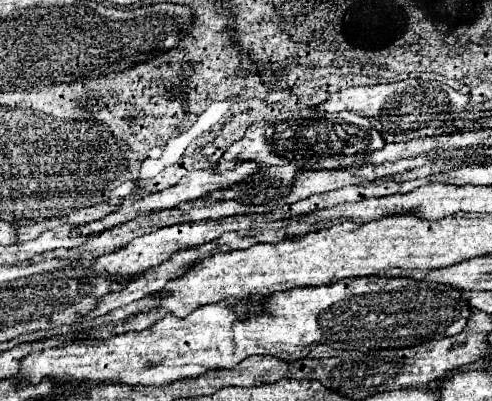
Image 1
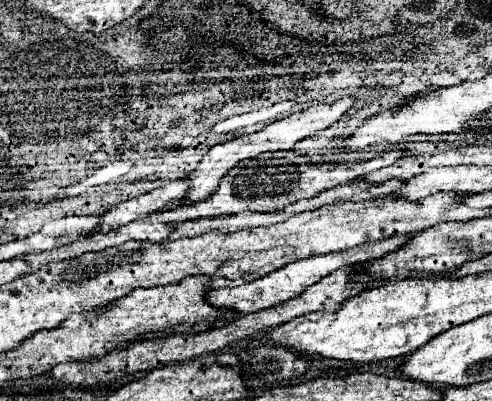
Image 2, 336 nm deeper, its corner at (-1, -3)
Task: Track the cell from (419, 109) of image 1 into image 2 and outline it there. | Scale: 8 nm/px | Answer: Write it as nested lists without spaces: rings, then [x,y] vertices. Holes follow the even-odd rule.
[[[344,97],[344,99],[340,99],[340,101],[332,103],[332,105],[312,105],[312,107],[304,109],[304,111],[300,111],[300,113],[294,113],[294,115],[290,115],[290,117],[284,117],[284,119],[280,119],[280,121],[274,121],[274,123],[266,125],[262,131],[256,131],[256,133],[252,133],[252,135],[242,135],[242,137],[236,137],[236,139],[230,139],[230,141],[224,141],[224,143],[214,145],[214,147],[202,157],[202,161],[198,163],[198,167],[196,167],[192,173],[188,173],[190,187],[188,187],[188,191],[186,191],[184,201],[178,201],[178,199],[176,199],[176,201],[170,201],[164,209],[168,211],[168,209],[178,209],[178,207],[182,207],[184,203],[204,201],[206,197],[210,197],[210,193],[214,193],[214,189],[218,187],[220,179],[222,179],[232,167],[238,167],[240,161],[244,161],[244,159],[256,159],[256,157],[258,157],[260,153],[264,153],[264,151],[286,151],[286,149],[290,149],[296,141],[306,139],[306,137],[314,135],[316,131],[324,129],[326,125],[336,123],[336,121],[344,115],[344,111],[348,111],[348,109],[352,107],[352,103],[354,103],[352,97]]]

